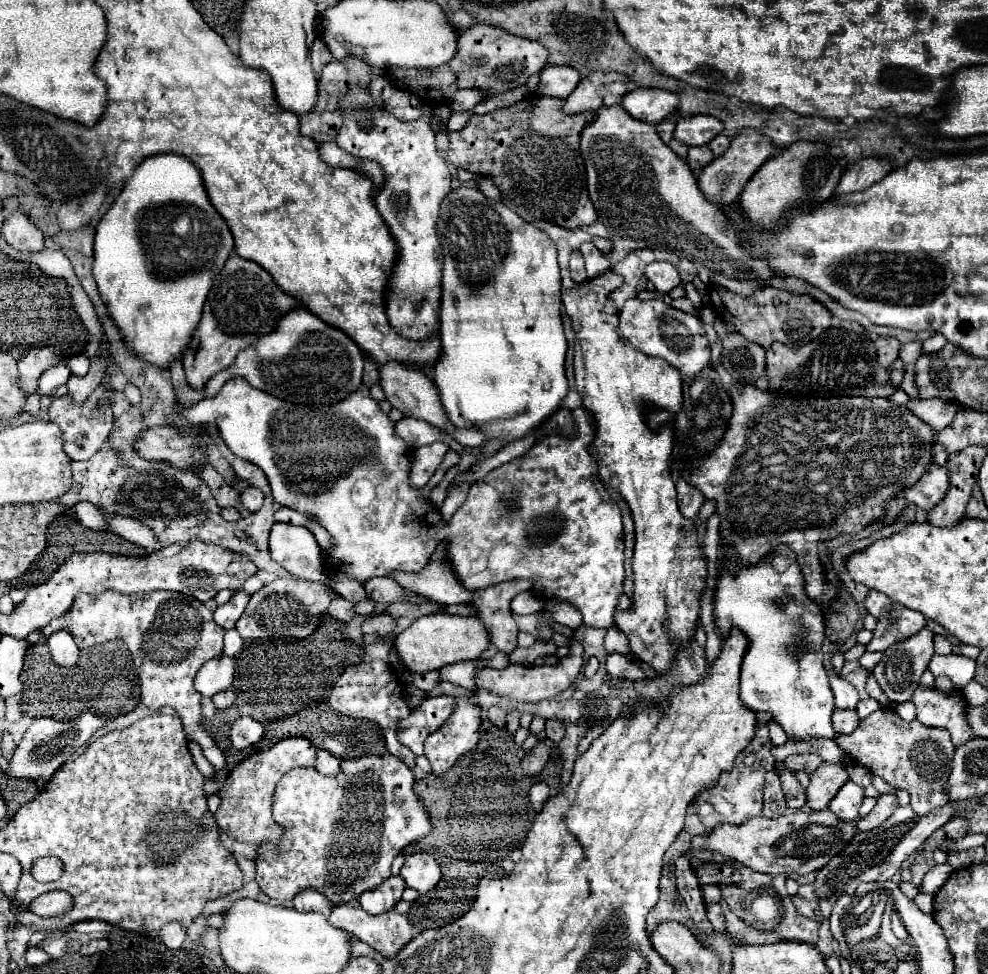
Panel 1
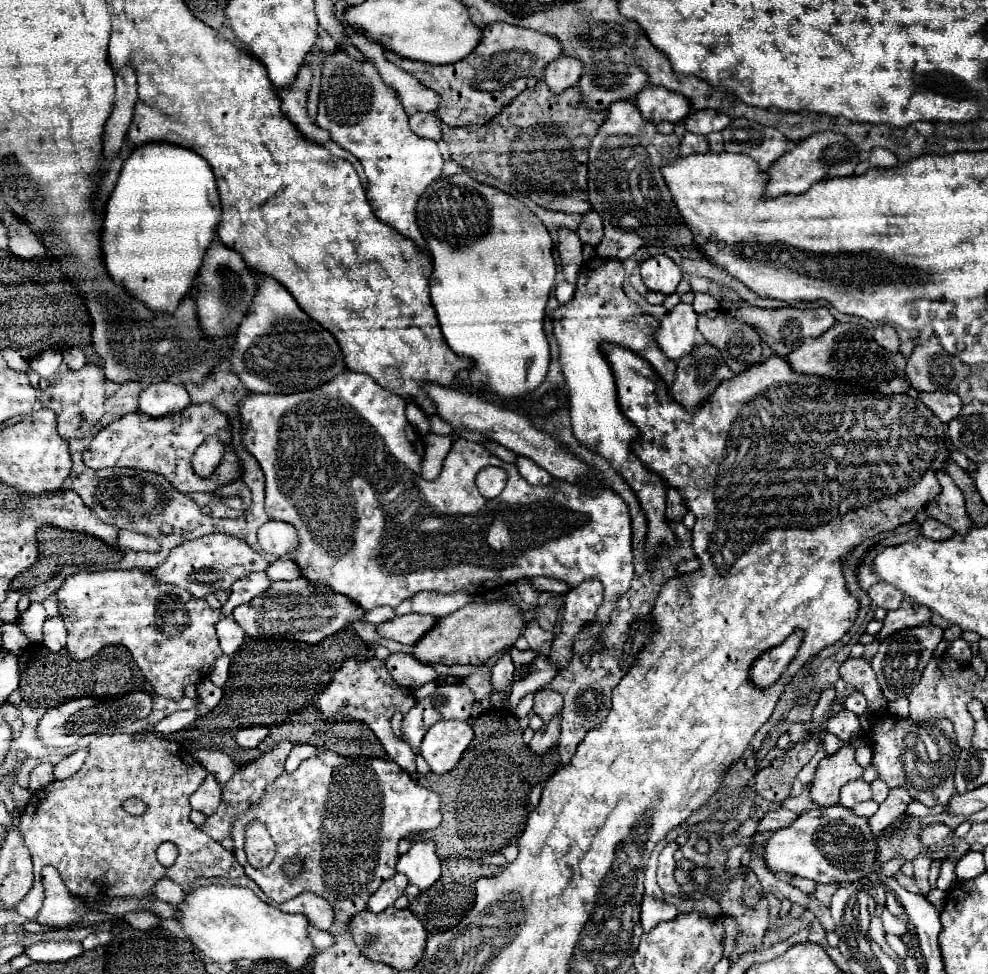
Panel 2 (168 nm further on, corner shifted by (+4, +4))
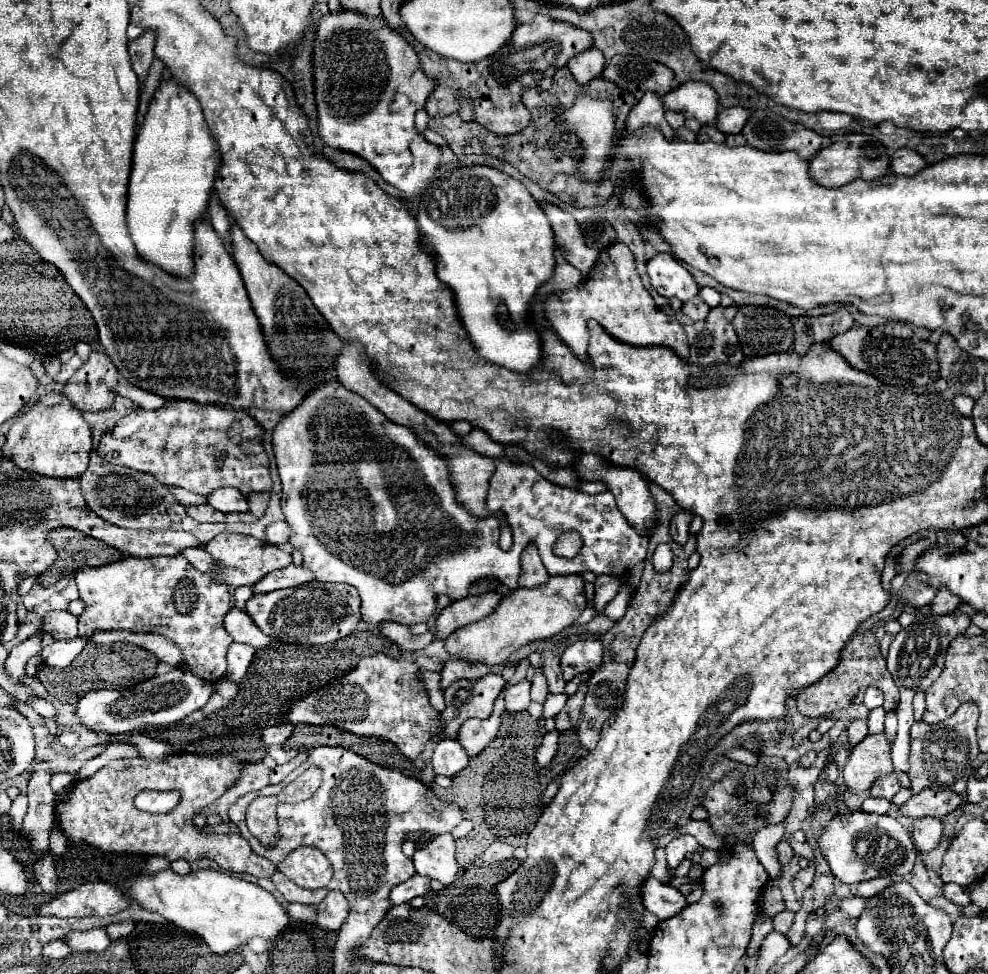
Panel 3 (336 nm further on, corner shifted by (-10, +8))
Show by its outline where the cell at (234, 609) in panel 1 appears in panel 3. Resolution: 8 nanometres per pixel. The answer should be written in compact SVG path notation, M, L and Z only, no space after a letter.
M288 565L286 569L274 571L266 577L262 577L262 581L258 581L258 585L254 585L254 593L270 593L276 589L286 589L286 587L298 587L304 583L314 581L314 573L310 573L310 569L306 567L296 567L296 565Z

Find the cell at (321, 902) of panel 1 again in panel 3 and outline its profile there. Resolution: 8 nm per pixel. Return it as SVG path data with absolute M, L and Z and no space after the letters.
M330 891L318 905L316 923L326 931L338 931L348 917L348 901L340 891Z

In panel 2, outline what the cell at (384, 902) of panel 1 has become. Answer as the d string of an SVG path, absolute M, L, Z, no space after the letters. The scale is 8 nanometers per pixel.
M396 873L392 879L388 879L380 889L370 897L368 909L372 913L380 913L382 909L394 905L394 901L404 893L404 887L408 885L408 879L402 873Z

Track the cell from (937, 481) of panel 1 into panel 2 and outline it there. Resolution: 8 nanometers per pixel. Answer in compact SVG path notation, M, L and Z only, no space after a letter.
M936 471L936 479L942 491L934 501L926 505L926 513L950 525L956 533L964 533L972 525L972 519L966 515L964 509L964 495L946 471Z

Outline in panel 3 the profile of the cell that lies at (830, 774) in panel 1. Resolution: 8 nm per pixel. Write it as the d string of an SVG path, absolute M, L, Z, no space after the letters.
M886 733L868 735L862 743L852 747L852 753L844 767L844 781L850 793L864 793L878 781L894 771L892 767L892 743Z

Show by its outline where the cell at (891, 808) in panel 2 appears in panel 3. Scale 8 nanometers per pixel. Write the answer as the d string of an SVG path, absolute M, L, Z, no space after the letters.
M924 789L916 795L912 795L912 799L908 803L904 803L900 807L902 815L910 817L910 819L920 819L920 817L944 817L952 811L956 811L962 803L962 797L952 793L952 791L932 791L932 789Z

